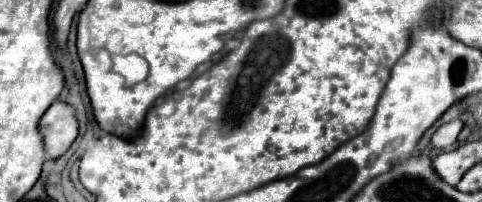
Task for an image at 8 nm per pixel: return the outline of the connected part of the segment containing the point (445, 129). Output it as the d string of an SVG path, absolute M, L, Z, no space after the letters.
M454 120L454 122L448 122L448 124L442 124L434 136L432 136L432 146L434 148L448 148L448 142L456 144L456 138L462 130L462 120Z

